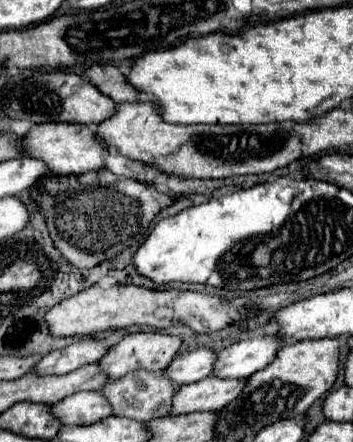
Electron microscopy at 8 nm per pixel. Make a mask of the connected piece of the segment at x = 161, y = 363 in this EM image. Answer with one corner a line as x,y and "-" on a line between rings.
129,333
99,359
99,369
109,379
119,379
137,369
163,371
173,355
177,355
179,347
179,337
161,333

